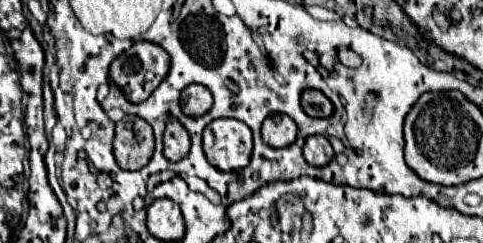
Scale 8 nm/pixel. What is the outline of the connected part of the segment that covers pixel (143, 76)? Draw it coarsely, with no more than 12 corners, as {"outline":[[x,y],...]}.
{"outline":[[135,42],[109,66],[129,102],[165,80],[171,58],[159,44]]}

